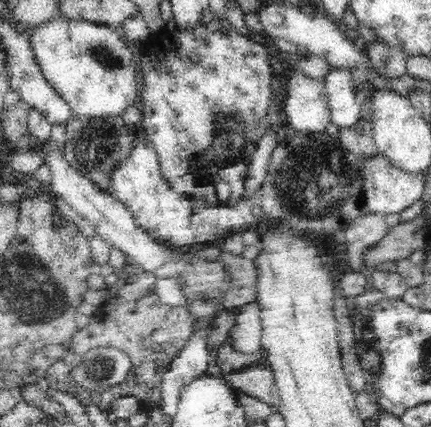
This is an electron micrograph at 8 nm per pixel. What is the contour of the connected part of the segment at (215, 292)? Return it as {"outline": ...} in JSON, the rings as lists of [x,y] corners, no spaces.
{"outline":[[[31,135],[31,142],[33,148],[41,149],[43,151],[43,164],[47,164],[50,168],[50,175],[52,176],[50,188],[55,197],[60,197],[69,206],[73,207],[73,210],[79,214],[83,219],[87,220],[90,224],[96,228],[98,232],[105,240],[108,240],[115,248],[121,252],[127,254],[127,258],[135,266],[140,265],[144,268],[145,272],[152,272],[157,279],[161,278],[176,278],[179,282],[184,284],[184,290],[186,297],[191,300],[191,308],[188,308],[189,312],[195,316],[199,316],[199,320],[202,322],[198,327],[203,326],[205,320],[213,319],[218,312],[218,305],[221,307],[219,298],[221,298],[221,290],[227,286],[227,278],[225,278],[225,269],[223,269],[223,263],[219,261],[208,261],[206,258],[190,257],[189,253],[179,255],[177,251],[173,251],[167,248],[165,245],[157,242],[152,236],[149,236],[136,222],[132,216],[132,212],[116,198],[113,198],[110,191],[102,191],[91,183],[91,179],[81,175],[79,171],[69,163],[66,156],[63,153],[63,148],[57,147],[55,141],[43,140],[41,142],[38,138]]]}

